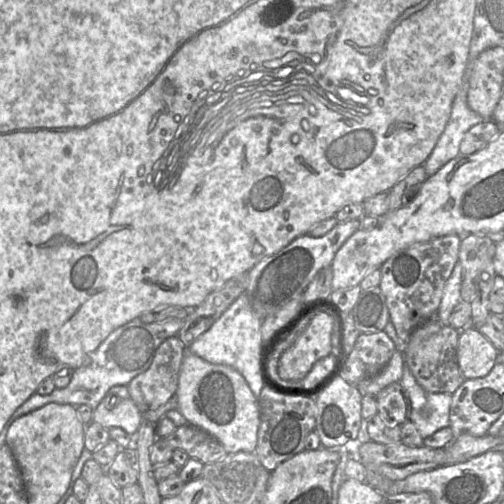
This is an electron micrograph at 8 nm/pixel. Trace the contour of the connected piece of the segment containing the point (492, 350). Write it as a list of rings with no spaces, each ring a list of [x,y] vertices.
[[[477,328],[460,331],[457,359],[465,379],[483,378],[499,361],[499,352]]]

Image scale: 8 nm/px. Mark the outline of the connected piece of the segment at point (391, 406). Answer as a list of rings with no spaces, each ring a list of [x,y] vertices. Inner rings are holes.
[[[400,382],[385,387],[377,396],[377,409],[388,424],[402,424],[409,420],[411,403]]]

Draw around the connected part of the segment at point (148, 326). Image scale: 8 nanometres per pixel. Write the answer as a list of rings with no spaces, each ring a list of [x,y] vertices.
[[[173,318],[144,323],[134,319],[112,331],[99,347],[90,353],[88,361],[73,371],[70,383],[64,388],[55,388],[48,395],[34,393],[13,413],[9,421],[32,412],[49,403],[68,404],[74,407],[87,405],[95,409],[108,390],[114,386],[127,386],[137,375],[151,365],[158,347],[169,337],[177,336],[184,320]]]

